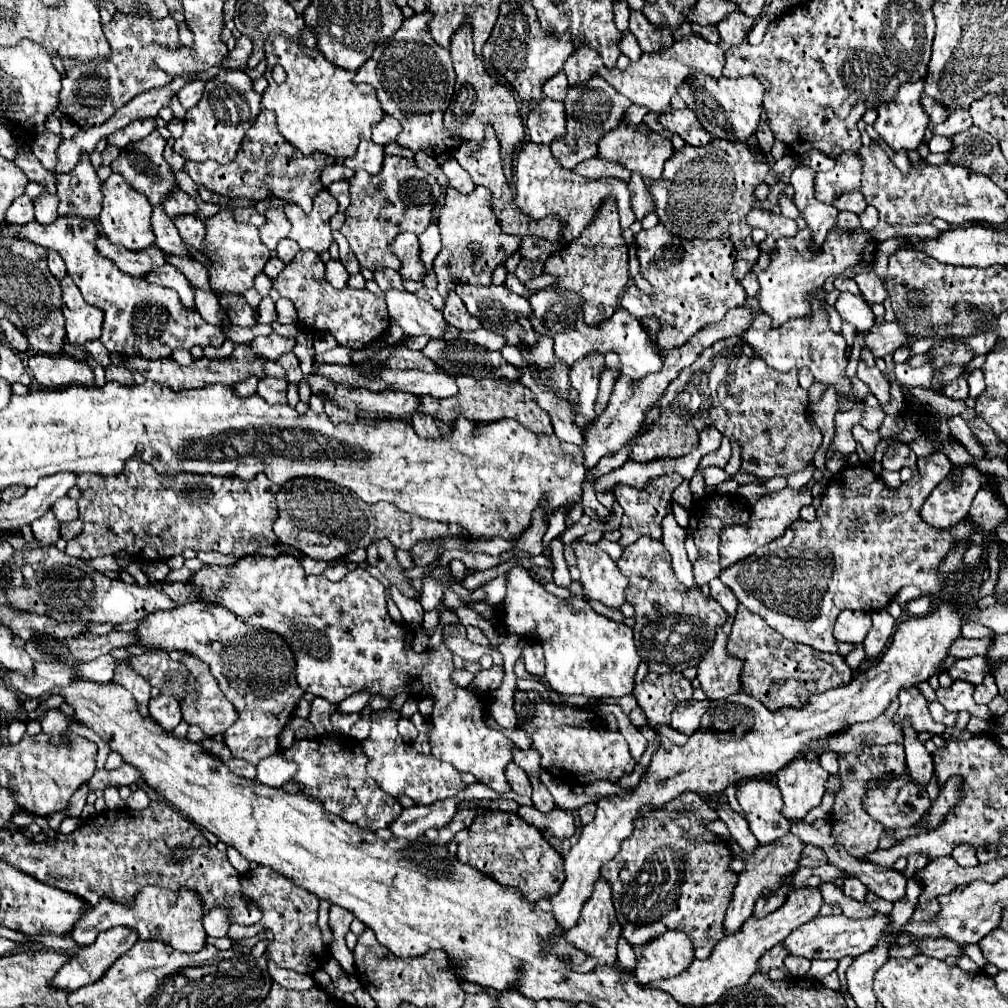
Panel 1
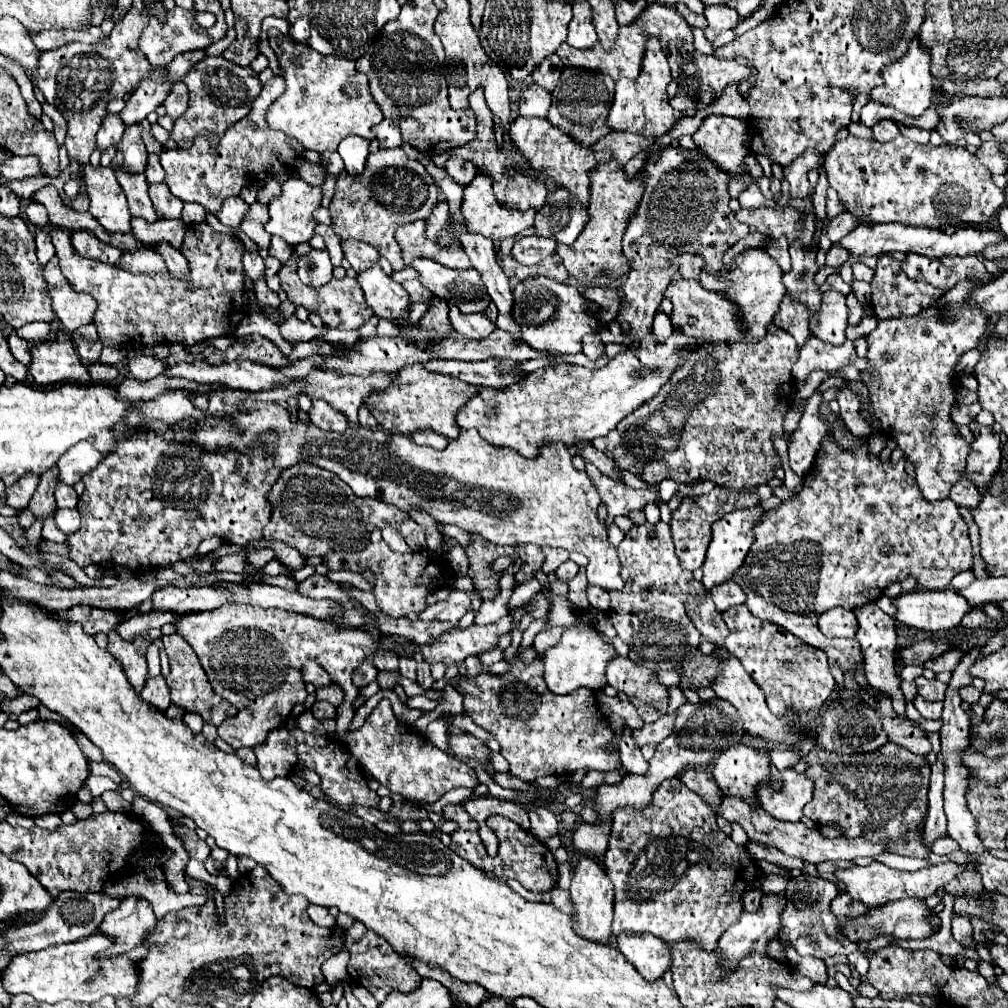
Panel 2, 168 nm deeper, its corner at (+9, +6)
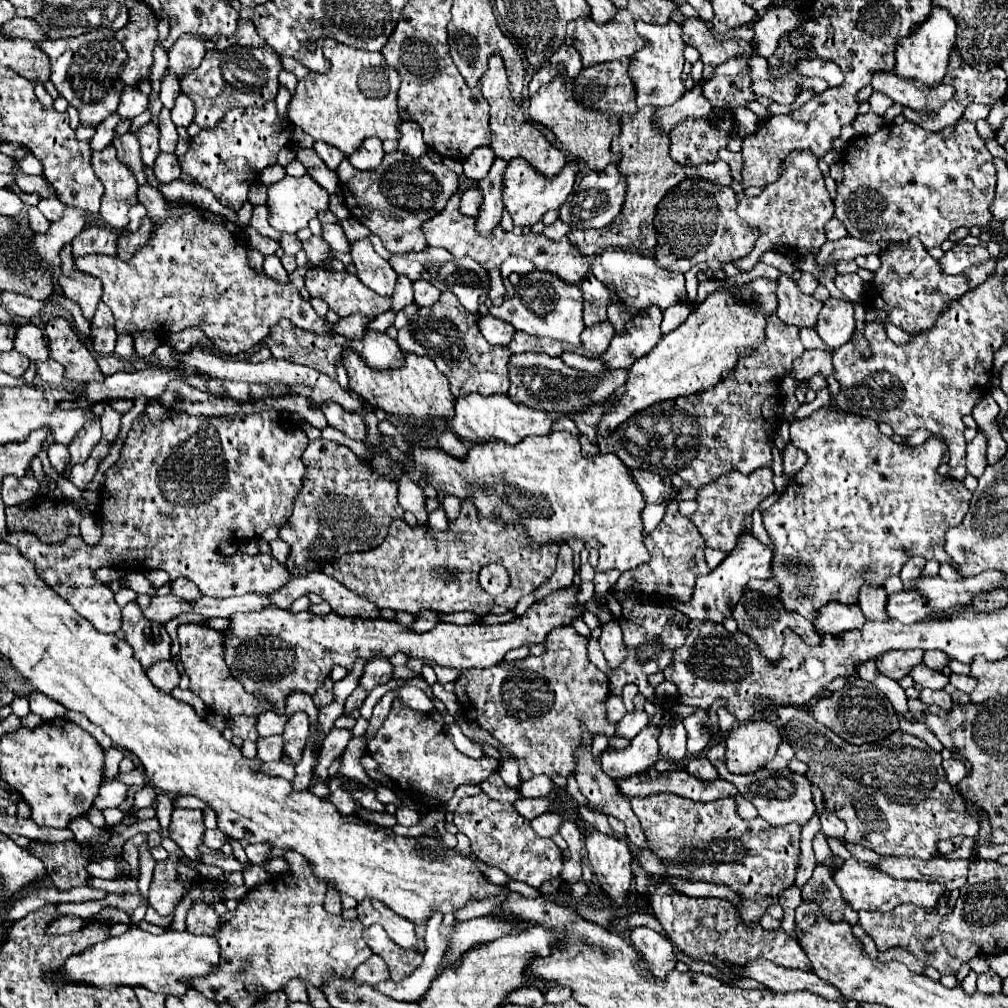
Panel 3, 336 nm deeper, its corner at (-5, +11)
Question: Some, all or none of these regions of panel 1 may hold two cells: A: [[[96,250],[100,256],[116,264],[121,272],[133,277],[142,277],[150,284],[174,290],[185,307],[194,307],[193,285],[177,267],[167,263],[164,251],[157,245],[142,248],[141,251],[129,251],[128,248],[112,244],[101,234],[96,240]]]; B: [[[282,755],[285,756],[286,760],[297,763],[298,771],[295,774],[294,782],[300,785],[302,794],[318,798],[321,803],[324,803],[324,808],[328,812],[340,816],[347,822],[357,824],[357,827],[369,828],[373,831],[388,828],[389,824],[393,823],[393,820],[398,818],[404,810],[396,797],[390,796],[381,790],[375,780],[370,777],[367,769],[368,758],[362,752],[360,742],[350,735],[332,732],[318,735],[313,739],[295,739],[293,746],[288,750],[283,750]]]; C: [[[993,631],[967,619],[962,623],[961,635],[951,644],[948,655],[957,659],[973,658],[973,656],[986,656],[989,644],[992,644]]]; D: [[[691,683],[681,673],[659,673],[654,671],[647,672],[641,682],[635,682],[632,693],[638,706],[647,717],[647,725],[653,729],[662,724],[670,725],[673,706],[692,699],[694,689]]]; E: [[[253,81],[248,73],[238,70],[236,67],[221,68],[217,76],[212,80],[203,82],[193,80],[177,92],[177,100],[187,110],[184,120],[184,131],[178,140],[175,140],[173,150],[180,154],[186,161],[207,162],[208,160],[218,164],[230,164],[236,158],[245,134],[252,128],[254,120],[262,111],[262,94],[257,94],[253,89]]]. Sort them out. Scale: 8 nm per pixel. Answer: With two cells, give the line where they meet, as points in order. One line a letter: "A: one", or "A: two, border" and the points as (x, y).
A: two, border (166, 263), (156, 266), (141, 276)
B: one
C: two, border (961, 635), (969, 638), (991, 637)
D: one
E: two, border (206, 82), (203, 87), (203, 95), (187, 111)

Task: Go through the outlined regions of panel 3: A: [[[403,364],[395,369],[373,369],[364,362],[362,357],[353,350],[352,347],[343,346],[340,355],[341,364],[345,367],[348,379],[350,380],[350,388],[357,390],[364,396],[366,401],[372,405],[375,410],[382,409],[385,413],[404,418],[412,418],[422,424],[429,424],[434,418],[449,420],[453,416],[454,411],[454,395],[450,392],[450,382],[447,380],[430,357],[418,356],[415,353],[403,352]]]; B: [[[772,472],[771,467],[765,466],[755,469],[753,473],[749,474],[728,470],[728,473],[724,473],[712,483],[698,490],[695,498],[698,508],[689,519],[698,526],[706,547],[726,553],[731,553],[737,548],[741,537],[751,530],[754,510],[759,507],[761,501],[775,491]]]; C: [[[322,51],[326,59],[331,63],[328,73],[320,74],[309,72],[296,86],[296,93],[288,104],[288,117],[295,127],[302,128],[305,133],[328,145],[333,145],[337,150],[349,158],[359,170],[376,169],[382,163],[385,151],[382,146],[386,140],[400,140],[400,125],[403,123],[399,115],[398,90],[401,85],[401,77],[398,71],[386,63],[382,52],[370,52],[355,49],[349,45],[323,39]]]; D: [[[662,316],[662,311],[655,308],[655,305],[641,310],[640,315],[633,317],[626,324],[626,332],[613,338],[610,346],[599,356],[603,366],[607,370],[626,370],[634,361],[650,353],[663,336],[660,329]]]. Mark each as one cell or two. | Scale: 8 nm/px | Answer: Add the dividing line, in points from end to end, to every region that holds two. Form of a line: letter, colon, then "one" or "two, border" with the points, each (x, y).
A: one
B: one
C: two, border (382, 141), (374, 136), (368, 137), (349, 158)
D: one

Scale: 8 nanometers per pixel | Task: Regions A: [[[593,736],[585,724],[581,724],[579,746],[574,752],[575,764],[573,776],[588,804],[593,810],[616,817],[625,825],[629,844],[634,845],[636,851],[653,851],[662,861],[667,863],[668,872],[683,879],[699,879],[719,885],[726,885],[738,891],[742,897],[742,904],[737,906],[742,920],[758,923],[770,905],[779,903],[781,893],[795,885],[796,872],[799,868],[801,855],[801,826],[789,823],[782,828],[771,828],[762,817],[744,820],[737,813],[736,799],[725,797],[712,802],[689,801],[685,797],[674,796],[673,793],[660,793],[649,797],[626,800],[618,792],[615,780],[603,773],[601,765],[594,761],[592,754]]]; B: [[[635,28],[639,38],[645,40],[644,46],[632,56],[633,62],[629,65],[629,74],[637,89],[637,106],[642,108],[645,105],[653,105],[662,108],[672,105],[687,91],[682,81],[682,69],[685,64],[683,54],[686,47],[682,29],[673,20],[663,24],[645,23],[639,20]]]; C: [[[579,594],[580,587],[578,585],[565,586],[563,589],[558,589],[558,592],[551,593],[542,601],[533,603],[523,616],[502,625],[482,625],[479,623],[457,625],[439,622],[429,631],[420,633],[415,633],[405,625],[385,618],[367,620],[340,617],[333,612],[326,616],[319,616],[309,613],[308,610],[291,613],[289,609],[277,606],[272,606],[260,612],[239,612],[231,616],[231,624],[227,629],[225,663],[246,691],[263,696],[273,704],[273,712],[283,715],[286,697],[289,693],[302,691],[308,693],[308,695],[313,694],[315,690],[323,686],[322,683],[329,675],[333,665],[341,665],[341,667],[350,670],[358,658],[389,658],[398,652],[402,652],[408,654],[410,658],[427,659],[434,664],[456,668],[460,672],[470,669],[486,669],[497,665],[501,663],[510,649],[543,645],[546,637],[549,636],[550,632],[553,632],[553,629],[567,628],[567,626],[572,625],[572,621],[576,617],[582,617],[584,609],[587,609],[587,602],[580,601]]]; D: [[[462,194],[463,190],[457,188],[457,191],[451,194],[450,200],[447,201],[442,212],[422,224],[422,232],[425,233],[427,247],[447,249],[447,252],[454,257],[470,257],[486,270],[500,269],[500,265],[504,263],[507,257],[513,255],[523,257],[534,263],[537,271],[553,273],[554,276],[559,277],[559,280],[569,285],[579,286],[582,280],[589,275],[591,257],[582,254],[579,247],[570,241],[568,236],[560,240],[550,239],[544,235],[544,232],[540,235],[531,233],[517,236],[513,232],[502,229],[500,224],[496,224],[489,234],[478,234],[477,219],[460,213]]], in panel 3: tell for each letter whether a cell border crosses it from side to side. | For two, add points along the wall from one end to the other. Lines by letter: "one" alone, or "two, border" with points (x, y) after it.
A: two, border (630, 800), (631, 811), (639, 821), (639, 825), (646, 837), (648, 850)
B: one
C: one
D: one

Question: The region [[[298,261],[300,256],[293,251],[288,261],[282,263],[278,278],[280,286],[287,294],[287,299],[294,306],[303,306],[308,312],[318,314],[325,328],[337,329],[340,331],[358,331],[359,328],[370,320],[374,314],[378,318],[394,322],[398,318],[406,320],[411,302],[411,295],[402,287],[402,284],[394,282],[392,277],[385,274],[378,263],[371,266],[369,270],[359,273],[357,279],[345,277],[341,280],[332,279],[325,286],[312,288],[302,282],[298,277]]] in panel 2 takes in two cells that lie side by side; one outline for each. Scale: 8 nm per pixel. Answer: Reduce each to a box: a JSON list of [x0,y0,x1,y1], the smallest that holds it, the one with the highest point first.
[[278,251,374,331],[357,263,411,322]]

